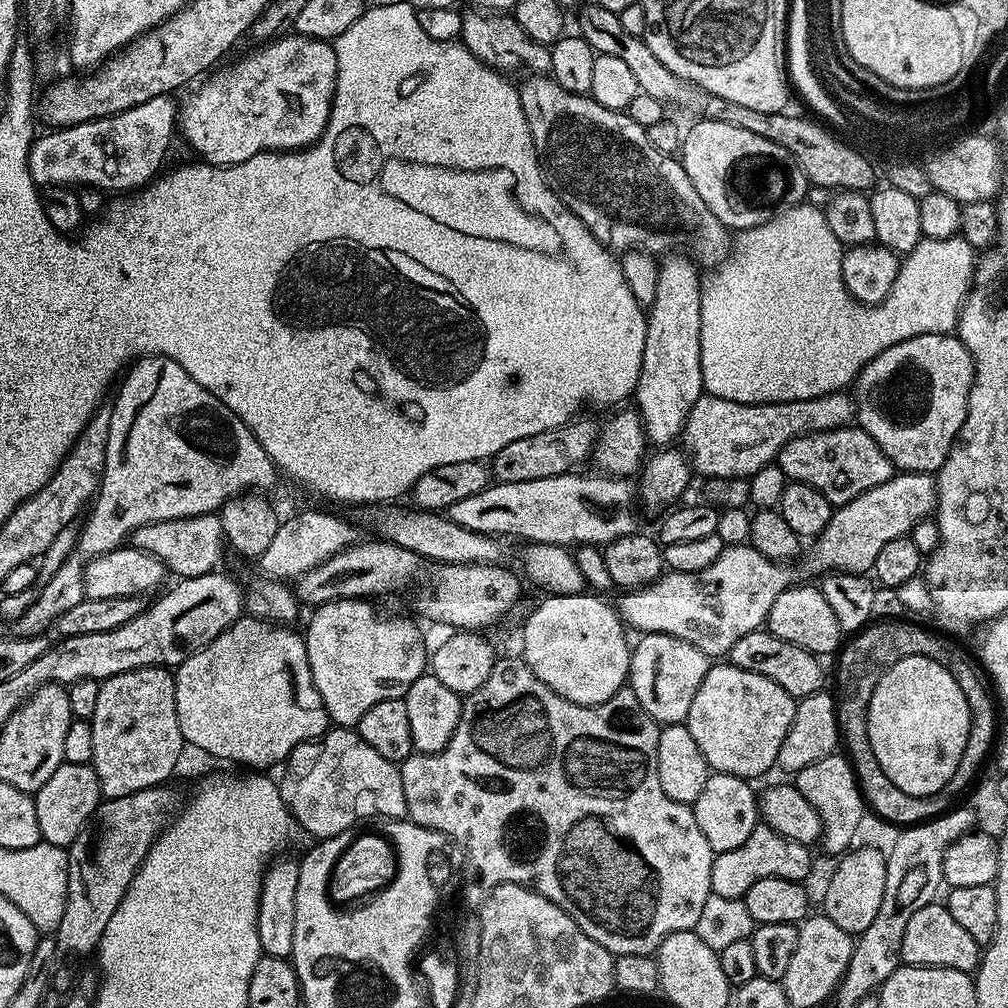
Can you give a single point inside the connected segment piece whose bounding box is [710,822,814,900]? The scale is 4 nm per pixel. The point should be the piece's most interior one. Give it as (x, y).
(766, 853)

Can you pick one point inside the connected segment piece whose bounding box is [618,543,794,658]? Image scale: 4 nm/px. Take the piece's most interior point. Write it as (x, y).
(711, 609)

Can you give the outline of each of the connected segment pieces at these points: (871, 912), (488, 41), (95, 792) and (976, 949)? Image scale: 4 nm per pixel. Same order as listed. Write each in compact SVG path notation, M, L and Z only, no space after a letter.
M874 848L851 849L838 861L832 883L822 903L823 913L851 936L858 936L874 922L886 886L887 857Z
M468 10L463 13L464 21L460 27L459 39L465 48L474 54L486 66L495 68L501 74L513 74L519 68L525 68L528 74L551 73L551 47L534 42L522 26L518 26L515 15L512 14L485 14L480 10Z
M60 764L34 795L41 841L65 849L74 842L74 838L78 838L82 829L88 827L89 820L102 803L98 774L91 764Z
M933 902L922 906L922 910L917 910L910 922L906 922L900 959L913 968L949 968L972 974L982 959L982 946L970 938L966 929L950 915L947 906Z

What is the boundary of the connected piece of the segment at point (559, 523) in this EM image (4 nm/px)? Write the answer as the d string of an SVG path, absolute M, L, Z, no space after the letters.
M570 471L554 478L534 478L534 482L492 482L486 490L454 502L446 515L466 530L497 538L517 536L520 542L529 544L605 546L637 531L631 479L607 474L576 475L580 474Z

